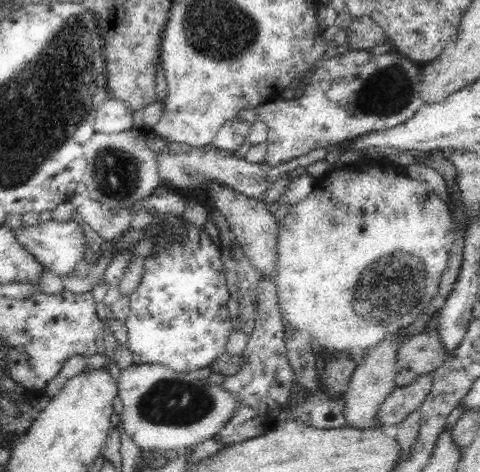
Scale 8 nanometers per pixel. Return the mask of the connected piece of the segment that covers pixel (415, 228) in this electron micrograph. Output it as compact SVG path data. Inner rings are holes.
M384 159L380 165L378 176L386 184L352 184L356 178L362 178L362 176L358 176L358 172L354 172L354 170L348 172L346 169L335 170L333 168L328 176L323 175L322 178L316 179L312 194L308 194L298 204L291 206L285 217L279 220L274 281L277 288L278 306L283 320L296 330L308 332L315 342L315 347L320 346L320 348L325 348L324 350L330 353L334 350L337 350L337 352L342 352L342 350L366 351L380 344L390 334L397 334L412 324L424 310L424 306L436 296L442 274L445 273L450 258L450 250L454 244L455 222L452 217L452 210L424 181L411 179L404 168L394 165L387 159Z

